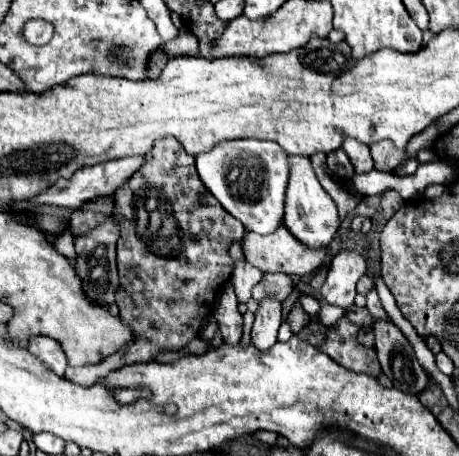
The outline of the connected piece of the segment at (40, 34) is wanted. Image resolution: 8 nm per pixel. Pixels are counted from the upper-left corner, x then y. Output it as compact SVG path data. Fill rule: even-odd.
M40 19L30 21L30 23L24 27L24 37L26 37L30 43L34 43L34 45L44 45L44 43L48 43L48 41L52 39L52 33L54 33L52 25L46 23L46 21L40 21Z

